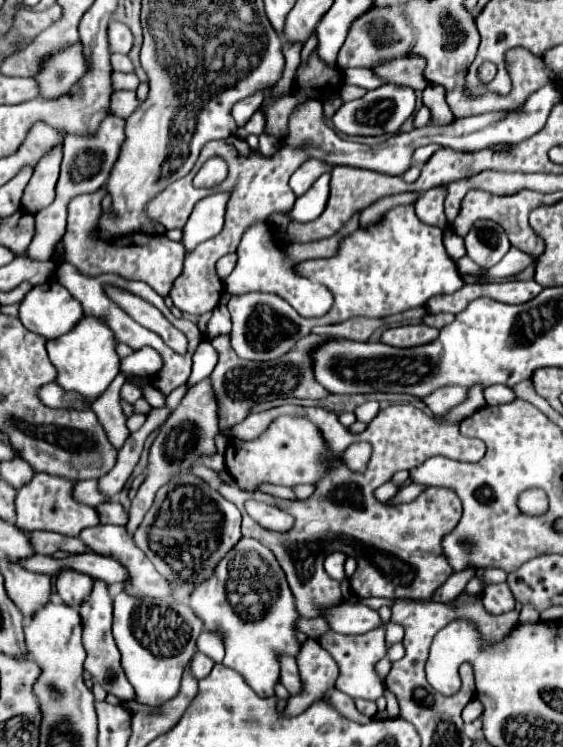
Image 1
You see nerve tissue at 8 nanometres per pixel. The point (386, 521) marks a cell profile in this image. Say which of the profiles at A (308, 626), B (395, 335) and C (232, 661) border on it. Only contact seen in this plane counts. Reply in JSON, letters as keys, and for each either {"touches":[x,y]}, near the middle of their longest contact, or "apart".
{"A":{"touches":[310,618]},"B":"apart","C":{"touches":[281,569]}}

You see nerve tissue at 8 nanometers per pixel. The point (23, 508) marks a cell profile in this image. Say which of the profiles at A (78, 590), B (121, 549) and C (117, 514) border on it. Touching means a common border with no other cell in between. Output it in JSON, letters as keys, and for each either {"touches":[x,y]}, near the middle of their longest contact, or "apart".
{"A":"apart","B":{"touches":[87,527]},"C":{"touches":[97,514]}}

